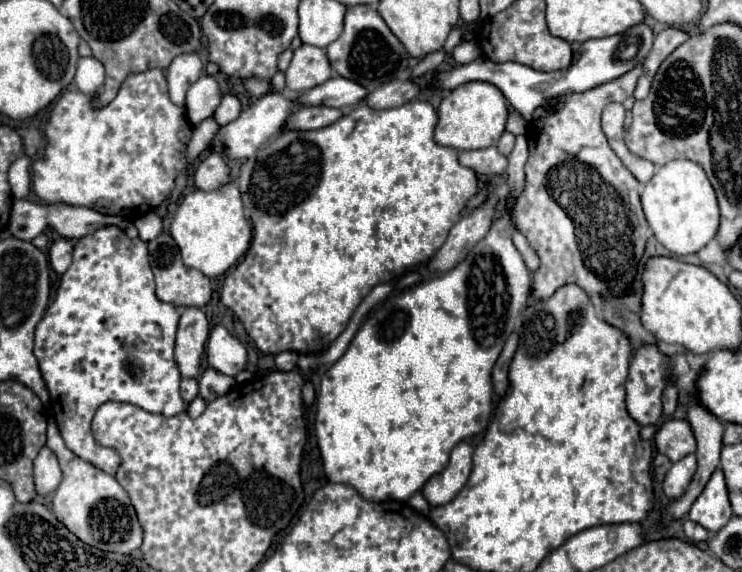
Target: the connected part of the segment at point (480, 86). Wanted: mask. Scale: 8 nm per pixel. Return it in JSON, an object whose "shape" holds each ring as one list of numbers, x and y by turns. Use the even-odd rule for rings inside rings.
{"shape":[[468,82,452,90,438,108,438,126,434,132,434,140,442,146,450,146,454,150,478,150,496,146,500,140,506,118,508,118,508,102,494,84,488,82]]}

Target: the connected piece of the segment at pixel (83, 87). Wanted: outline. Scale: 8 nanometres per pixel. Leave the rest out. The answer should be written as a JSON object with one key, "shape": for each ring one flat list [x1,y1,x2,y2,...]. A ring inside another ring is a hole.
{"shape":[[92,56,80,58,78,70,76,70,76,76,74,76,74,84,78,86,80,92,94,96,104,84,104,66]]}

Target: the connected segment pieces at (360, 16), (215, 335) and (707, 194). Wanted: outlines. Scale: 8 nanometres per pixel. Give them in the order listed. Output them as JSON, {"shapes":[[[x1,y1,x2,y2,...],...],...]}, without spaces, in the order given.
{"shapes":[[[350,6,346,10,344,18,344,30,326,48,330,66,348,80,354,80,356,84,362,84,368,92,374,88,380,88,382,84,388,84,390,80,396,80,402,72,408,70,408,52,402,46,402,42,390,32,382,16,372,10,370,6]],[[214,326,208,338,206,358,214,370,226,376,236,376,246,368,248,354,246,348,234,336,230,336,224,326]],[[672,160,664,164,644,186,642,208,656,240,678,256,696,254,718,232,720,210,716,192,704,168,692,160]]]}

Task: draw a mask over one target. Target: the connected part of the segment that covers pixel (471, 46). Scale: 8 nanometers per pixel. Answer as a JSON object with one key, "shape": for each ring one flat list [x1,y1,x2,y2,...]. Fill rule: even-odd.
{"shape":[[474,40,462,42,462,44,458,44,458,46,454,48,452,56,454,56,454,60,456,60,458,64,468,64,468,62,472,62,472,60,476,60,476,58,480,56,480,48,478,48,478,44,476,44]]}

